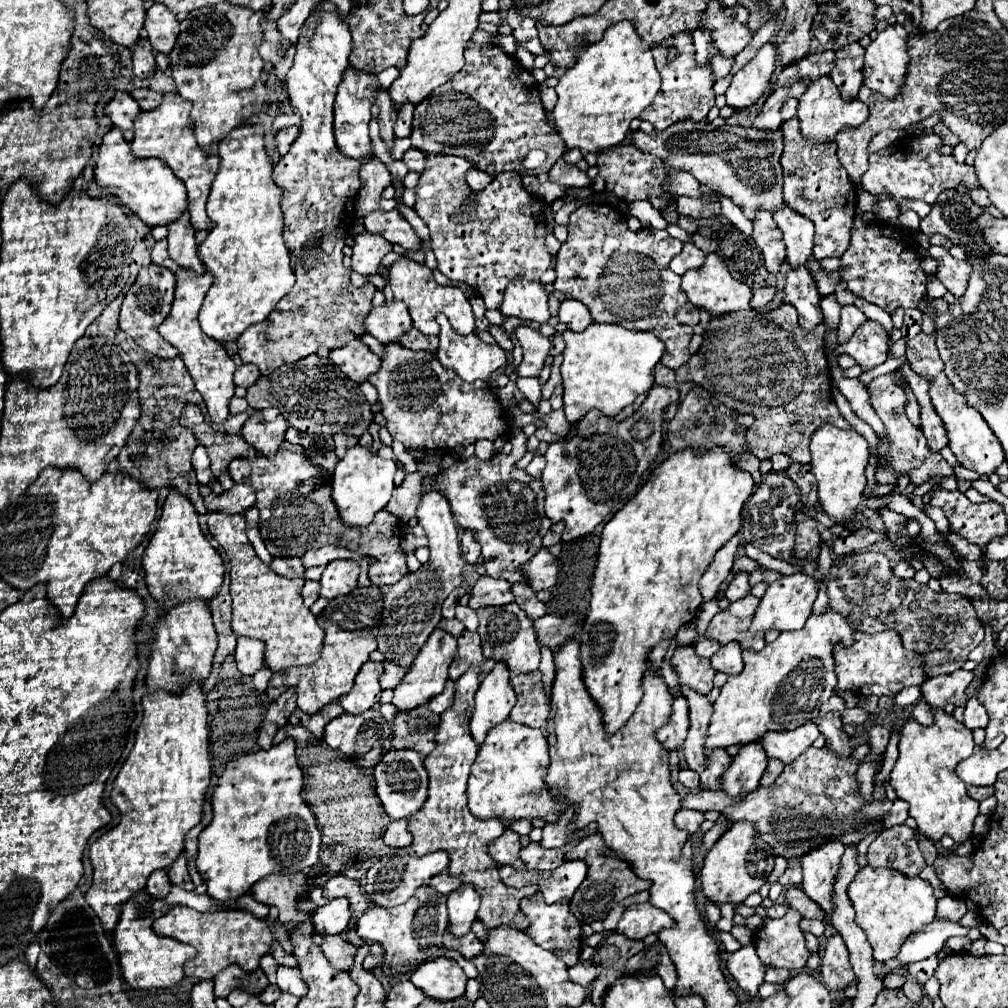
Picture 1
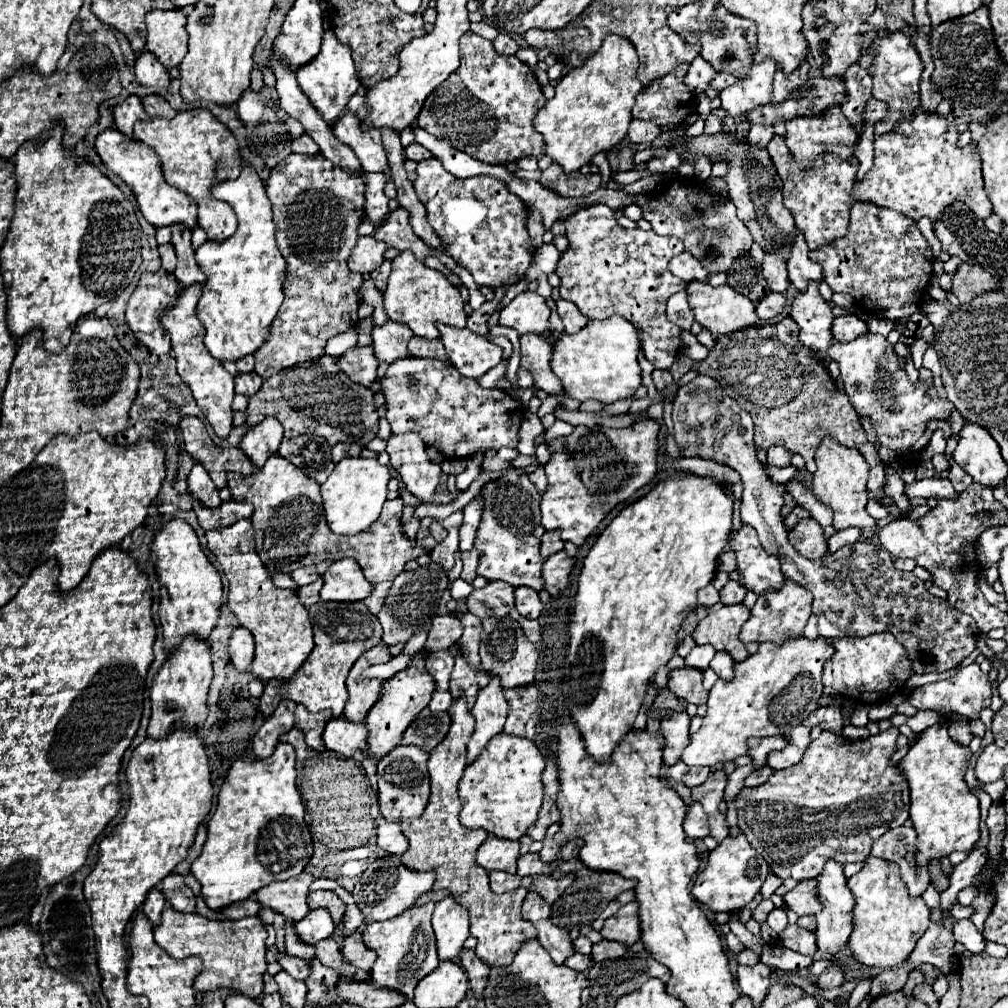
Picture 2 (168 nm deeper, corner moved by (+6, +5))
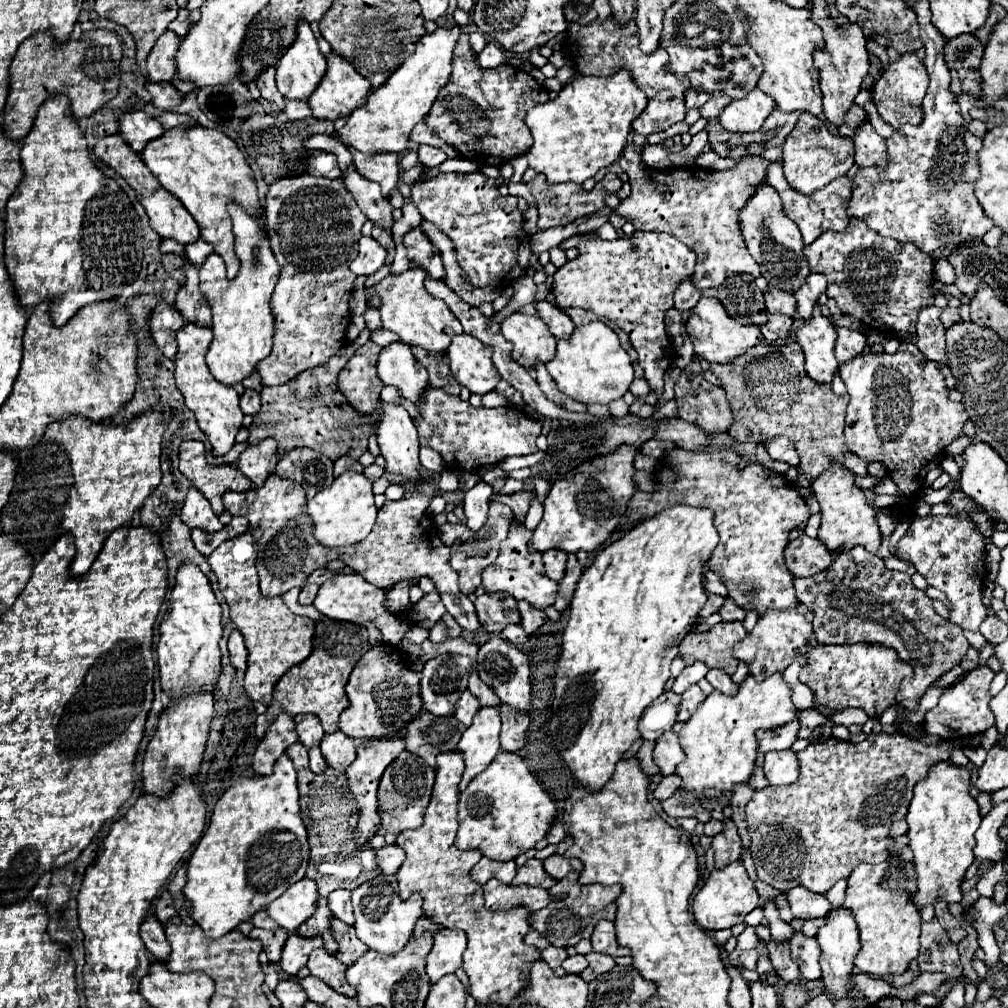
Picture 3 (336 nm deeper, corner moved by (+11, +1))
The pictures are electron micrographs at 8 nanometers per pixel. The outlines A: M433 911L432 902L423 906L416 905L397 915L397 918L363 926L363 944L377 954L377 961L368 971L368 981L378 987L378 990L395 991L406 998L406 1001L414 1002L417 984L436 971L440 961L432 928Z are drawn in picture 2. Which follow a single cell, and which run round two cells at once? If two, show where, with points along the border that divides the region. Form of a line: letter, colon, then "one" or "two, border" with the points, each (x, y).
A: one

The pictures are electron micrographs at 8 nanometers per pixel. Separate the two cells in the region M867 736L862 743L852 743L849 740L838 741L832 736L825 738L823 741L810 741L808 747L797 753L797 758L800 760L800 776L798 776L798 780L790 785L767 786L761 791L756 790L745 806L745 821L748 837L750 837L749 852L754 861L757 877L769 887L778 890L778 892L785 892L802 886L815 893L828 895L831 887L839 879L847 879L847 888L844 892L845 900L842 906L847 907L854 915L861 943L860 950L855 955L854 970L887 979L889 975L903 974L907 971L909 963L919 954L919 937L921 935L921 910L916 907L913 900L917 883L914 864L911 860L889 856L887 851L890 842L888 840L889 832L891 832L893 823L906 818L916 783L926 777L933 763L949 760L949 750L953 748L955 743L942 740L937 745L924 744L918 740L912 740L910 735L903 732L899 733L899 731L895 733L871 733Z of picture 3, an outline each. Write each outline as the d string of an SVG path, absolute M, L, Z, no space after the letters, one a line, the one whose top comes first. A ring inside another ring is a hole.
M899 731L895 733L871 733L867 736L862 743L852 743L849 740L838 741L838 739L832 736L825 738L823 741L810 741L808 747L797 753L797 758L800 760L800 776L798 776L798 780L790 785L767 786L761 791L756 790L753 797L745 806L745 821L748 837L750 837L749 852L760 881L778 890L778 892L785 892L802 886L815 893L828 895L831 887L839 879L847 879L856 866L861 864L878 864L890 857L887 847L890 842L888 837L892 824L906 818L908 807L913 797L914 786L920 782L920 779L926 777L933 763L949 760L949 750L953 748L955 743L942 740L937 745L924 744L918 740L912 740L910 735L903 732L899 733Z
M889 857L878 864L861 864L852 870L847 878L845 900L847 907L856 920L859 930L860 950L855 955L854 970L887 979L892 974L903 974L909 963L919 954L919 937L921 935L921 910L916 907L913 894L916 889L916 872L911 860Z

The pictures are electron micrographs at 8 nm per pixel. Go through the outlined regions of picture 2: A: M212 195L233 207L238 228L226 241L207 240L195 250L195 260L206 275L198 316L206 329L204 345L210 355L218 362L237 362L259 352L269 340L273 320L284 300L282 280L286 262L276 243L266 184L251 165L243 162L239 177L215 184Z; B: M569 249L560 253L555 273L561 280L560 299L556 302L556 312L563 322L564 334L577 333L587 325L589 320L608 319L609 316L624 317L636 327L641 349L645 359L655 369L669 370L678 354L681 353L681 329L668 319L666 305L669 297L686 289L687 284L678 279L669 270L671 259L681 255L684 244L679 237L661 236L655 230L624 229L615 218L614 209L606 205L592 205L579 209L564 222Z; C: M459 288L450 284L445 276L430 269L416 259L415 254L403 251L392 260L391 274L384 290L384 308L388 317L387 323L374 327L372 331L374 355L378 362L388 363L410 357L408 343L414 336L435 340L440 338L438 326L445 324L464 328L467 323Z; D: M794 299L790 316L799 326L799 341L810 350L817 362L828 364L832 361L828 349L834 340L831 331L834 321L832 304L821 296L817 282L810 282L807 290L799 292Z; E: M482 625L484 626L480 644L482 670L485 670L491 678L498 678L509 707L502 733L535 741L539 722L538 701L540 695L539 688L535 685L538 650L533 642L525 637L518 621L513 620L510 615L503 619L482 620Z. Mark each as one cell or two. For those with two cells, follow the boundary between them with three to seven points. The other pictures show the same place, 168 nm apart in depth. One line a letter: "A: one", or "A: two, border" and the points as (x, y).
A: one
B: two, border (560, 299), (563, 298), (571, 302), (589, 319)
C: two, border (388, 320), (405, 325), (414, 335)
D: one
E: two, border (534, 685), (515, 686), (504, 689)

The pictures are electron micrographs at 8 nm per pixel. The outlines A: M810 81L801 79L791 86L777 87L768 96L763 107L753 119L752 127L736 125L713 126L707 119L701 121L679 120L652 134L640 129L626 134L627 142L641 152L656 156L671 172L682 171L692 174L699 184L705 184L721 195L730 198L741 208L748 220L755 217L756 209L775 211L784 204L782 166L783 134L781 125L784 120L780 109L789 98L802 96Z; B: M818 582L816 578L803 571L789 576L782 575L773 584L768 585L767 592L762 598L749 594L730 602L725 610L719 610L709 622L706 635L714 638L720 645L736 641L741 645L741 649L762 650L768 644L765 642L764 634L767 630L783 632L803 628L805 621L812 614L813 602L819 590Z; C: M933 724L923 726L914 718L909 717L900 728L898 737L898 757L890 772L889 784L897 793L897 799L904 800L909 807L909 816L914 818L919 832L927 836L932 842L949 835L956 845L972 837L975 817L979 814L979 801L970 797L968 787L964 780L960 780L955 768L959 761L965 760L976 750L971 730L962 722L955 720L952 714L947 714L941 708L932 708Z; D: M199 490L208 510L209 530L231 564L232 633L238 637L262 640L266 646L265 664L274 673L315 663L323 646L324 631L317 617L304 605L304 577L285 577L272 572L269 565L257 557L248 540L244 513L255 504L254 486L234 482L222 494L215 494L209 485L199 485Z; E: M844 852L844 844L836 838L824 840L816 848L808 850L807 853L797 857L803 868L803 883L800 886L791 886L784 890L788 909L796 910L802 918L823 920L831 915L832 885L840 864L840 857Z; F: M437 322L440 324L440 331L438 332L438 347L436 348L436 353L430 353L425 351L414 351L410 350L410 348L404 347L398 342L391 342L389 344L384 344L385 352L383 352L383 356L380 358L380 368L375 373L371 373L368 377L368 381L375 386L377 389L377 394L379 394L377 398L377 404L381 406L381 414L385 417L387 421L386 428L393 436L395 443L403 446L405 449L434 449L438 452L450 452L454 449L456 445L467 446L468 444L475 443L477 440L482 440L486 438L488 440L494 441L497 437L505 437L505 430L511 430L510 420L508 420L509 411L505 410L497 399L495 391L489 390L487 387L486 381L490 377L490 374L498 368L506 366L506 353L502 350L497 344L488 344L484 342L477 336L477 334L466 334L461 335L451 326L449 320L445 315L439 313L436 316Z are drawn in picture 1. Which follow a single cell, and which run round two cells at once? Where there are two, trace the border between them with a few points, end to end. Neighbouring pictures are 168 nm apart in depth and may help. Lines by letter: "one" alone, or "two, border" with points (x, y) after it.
A: two, border (752, 127), (760, 129), (775, 129), (779, 127)
B: two, border (760, 598), (749, 629), (752, 632), (760, 630), (763, 633)
C: one
D: two, border (208, 512), (216, 510), (243, 513)
E: two, border (800, 885), (814, 901), (827, 915)
F: two, border (434, 353), (433, 355), (443, 366), (452, 370), (466, 381), (477, 379), (485, 381)

